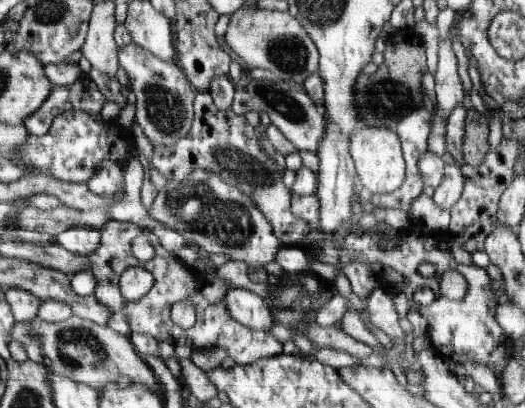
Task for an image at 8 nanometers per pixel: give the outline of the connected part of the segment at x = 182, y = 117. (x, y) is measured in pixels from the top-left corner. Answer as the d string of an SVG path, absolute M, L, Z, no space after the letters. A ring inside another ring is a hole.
M137 44L118 47L118 62L124 69L128 85L136 97L136 119L153 145L175 145L192 129L195 93L185 71L177 64L165 63Z

